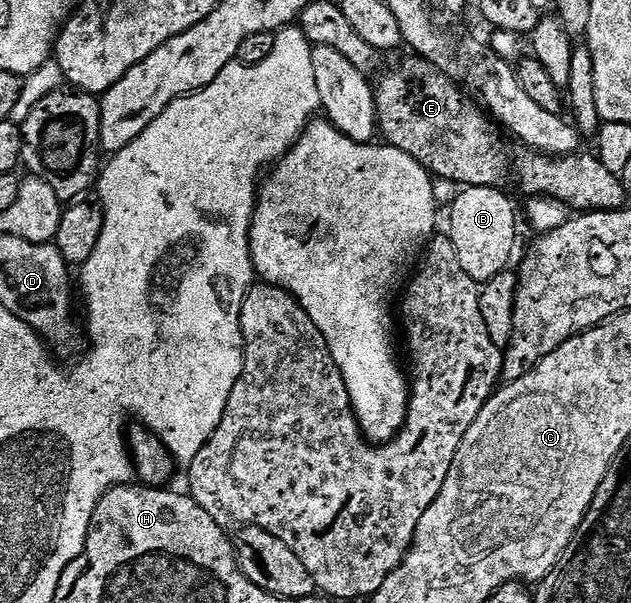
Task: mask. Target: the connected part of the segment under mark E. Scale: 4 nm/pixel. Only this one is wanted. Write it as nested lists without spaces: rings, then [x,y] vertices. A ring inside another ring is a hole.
[[[409,55],[395,69],[381,74],[382,82],[377,82],[374,91],[374,102],[378,112],[378,128],[385,144],[395,145],[404,155],[412,155],[437,180],[448,181],[455,186],[470,188],[472,186],[488,186],[497,188],[504,177],[504,169],[508,165],[508,153],[500,144],[497,124],[487,112],[461,90],[457,82],[440,72],[429,61],[420,56]]]

